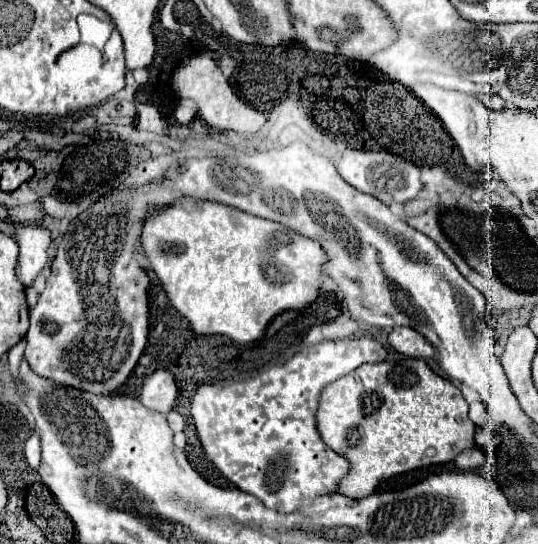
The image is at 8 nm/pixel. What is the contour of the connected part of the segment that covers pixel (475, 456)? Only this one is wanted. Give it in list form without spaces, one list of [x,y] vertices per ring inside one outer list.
[[[467,449],[455,457],[455,465],[461,471],[471,471],[471,469],[483,465],[483,461],[485,461],[485,455],[481,449]]]

